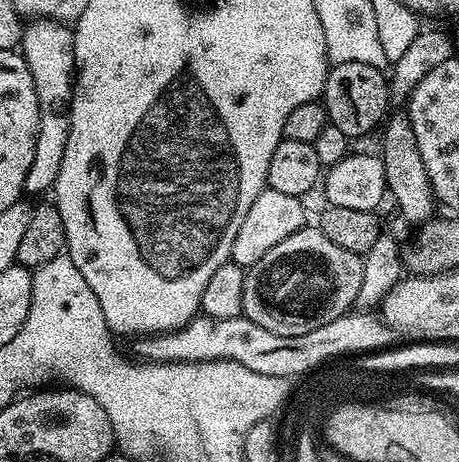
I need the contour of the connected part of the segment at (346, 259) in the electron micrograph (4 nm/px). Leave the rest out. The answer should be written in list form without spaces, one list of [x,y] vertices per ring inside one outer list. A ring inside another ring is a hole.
[[[304,228],[293,232],[289,240],[281,240],[277,248],[265,252],[265,256],[246,271],[242,317],[253,320],[253,324],[261,324],[261,328],[269,328],[269,332],[277,336],[304,336],[305,332],[313,332],[313,328],[321,328],[337,320],[337,316],[348,313],[354,307],[351,305],[359,302],[362,279],[360,255],[337,248],[337,244],[318,228]]]

